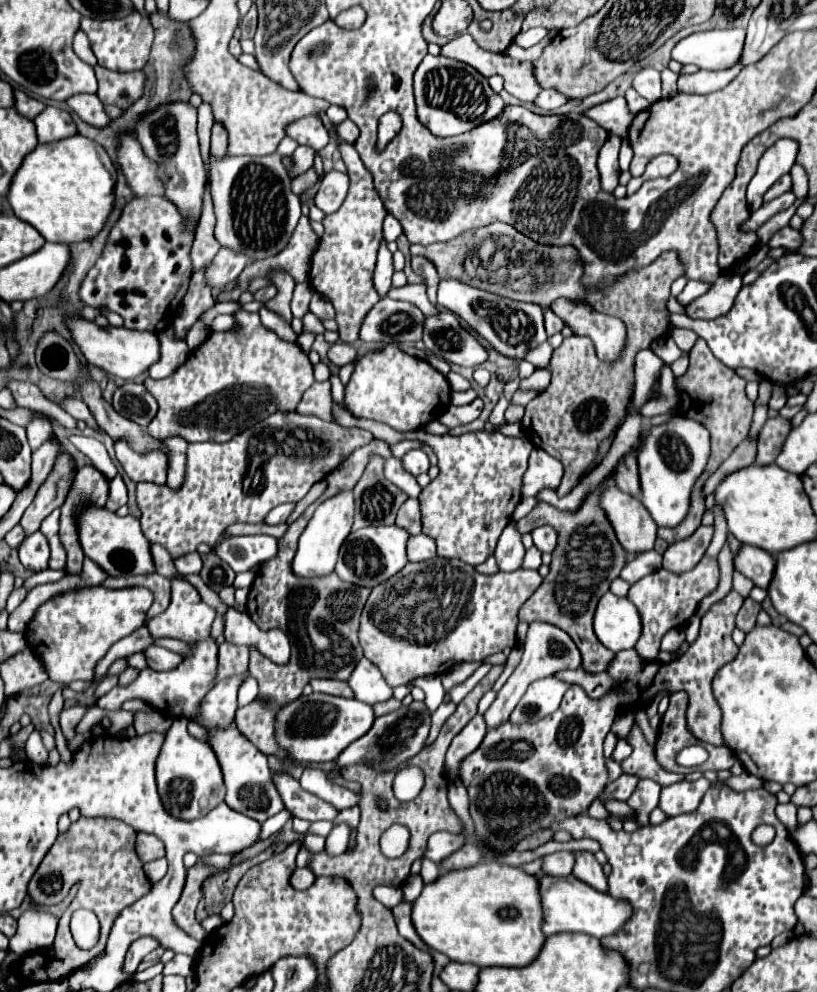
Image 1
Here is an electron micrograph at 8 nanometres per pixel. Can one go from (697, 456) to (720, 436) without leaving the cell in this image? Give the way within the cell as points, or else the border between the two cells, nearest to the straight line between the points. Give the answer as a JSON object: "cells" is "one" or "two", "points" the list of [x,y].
{"cells":"two","points":[[689,510],[691,490],[694,488],[699,476],[703,473],[703,470],[705,470],[710,456],[710,434],[699,422],[676,415]]}

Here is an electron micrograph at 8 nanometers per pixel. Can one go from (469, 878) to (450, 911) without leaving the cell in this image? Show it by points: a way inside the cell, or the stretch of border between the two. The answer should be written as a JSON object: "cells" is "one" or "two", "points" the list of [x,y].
{"cells":"one","points":[[465,895]]}

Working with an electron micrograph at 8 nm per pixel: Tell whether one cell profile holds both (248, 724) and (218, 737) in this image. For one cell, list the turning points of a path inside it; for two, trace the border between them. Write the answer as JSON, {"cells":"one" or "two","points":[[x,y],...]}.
{"cells":"two","points":[[234,721],[236,722],[236,727],[242,732],[242,735],[245,736],[247,740],[250,740],[263,754],[266,754],[268,756]]}

